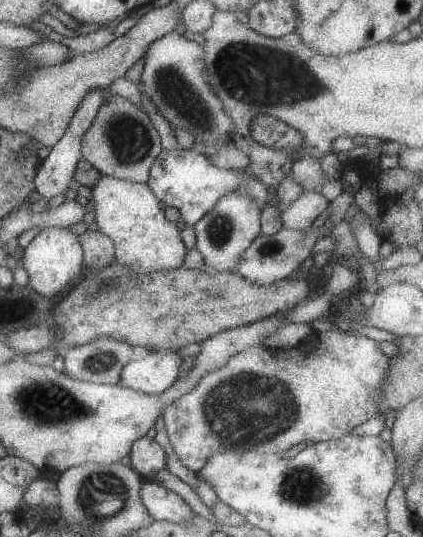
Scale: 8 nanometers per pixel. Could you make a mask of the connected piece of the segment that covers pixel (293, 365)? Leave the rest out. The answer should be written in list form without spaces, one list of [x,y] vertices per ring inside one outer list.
[[[338,329],[327,330],[327,332],[322,333],[312,331],[308,339],[288,349],[270,350],[263,346],[263,344],[258,347],[244,348],[241,352],[238,352],[235,356],[229,357],[229,360],[226,361],[227,364],[224,364],[217,370],[204,374],[189,392],[176,398],[169,406],[166,406],[162,410],[164,428],[173,452],[177,455],[177,458],[185,468],[193,470],[195,473],[203,466],[207,457],[215,451],[252,450],[257,451],[259,454],[277,455],[300,442],[305,442],[306,444],[310,444],[310,442],[318,443],[347,436],[355,426],[365,422],[374,412],[378,412],[379,388],[383,386],[385,376],[388,376],[387,368],[390,368],[389,358],[385,355],[385,352],[379,348],[379,342],[375,342],[375,340],[371,340],[371,338],[365,338],[365,336],[353,335],[350,332],[345,333]]]

